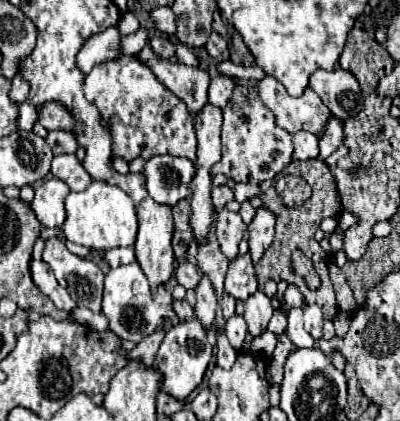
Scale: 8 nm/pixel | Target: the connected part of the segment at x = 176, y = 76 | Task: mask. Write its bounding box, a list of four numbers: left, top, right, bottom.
[137,43,209,113]

